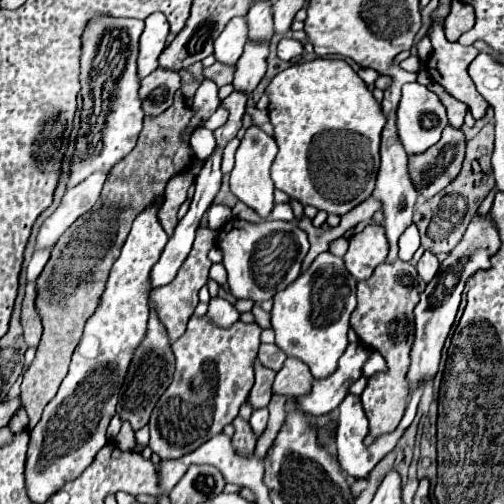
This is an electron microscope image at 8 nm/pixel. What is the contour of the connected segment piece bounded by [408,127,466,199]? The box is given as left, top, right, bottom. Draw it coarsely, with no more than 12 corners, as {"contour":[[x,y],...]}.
{"contour":[[446,127],[408,169],[416,191],[430,199],[462,169],[466,139]]}

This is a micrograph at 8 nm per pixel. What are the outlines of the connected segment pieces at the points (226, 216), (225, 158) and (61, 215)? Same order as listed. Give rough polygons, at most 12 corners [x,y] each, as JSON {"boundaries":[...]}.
{"boundaries":[[[226,205],[208,209],[208,227],[222,229],[232,219]],[[238,139],[226,145],[222,155],[222,173],[230,173],[234,167]],[[96,171],[68,189],[44,221],[38,249],[52,247],[100,197],[106,173]]]}

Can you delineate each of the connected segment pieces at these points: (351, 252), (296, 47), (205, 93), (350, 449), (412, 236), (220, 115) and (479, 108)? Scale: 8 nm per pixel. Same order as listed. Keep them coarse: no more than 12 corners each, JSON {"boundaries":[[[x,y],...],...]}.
{"boundaries":[[[384,227],[350,237],[344,265],[356,281],[386,261]],[[284,37],[278,43],[278,57],[284,61],[302,55],[296,39]],[[204,79],[196,91],[194,125],[202,125],[220,105],[218,85]],[[424,385],[412,393],[394,433],[364,445],[368,419],[360,399],[338,407],[340,467],[366,479],[412,423]],[[416,225],[400,237],[400,259],[410,261],[418,247]],[[220,105],[204,123],[210,131],[226,123],[228,111]],[[446,3],[432,13],[426,61],[432,81],[470,107],[478,121],[490,105],[478,95],[468,65],[476,47],[448,43]]]}

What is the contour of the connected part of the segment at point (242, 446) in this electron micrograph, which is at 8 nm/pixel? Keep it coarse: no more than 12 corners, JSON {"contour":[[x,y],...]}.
{"contour":[[236,417],[232,425],[234,449],[240,455],[254,453],[258,437],[250,423]]}

